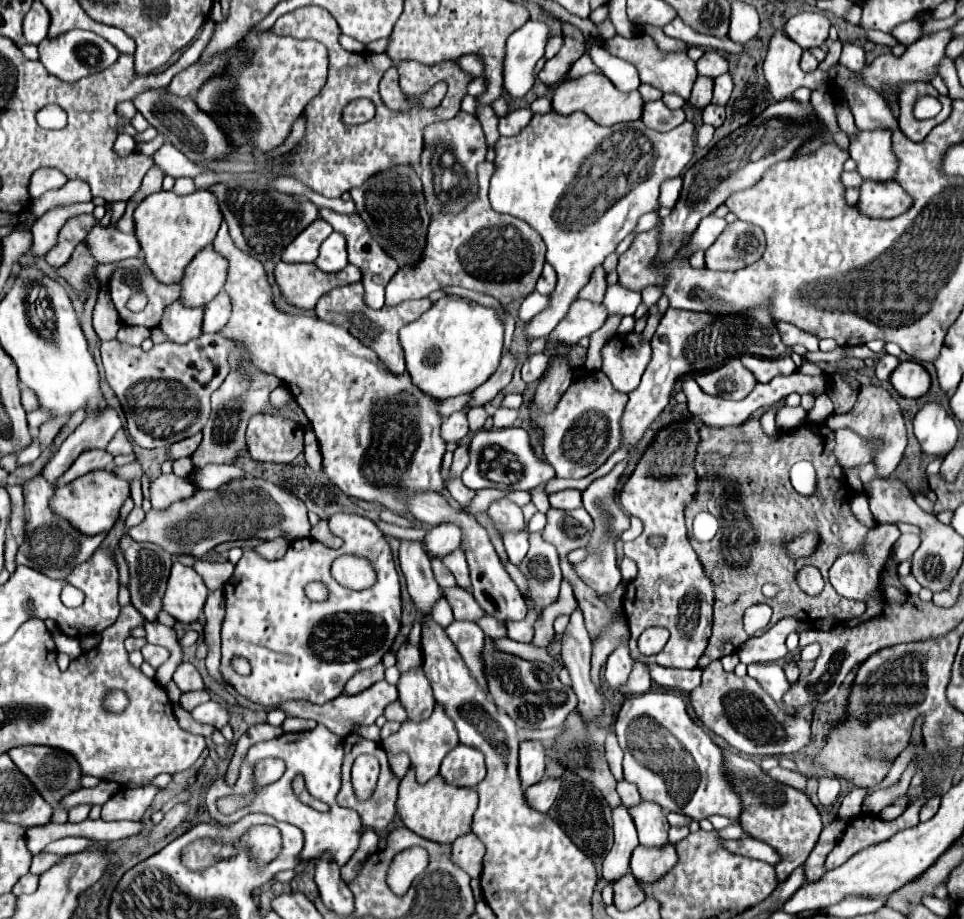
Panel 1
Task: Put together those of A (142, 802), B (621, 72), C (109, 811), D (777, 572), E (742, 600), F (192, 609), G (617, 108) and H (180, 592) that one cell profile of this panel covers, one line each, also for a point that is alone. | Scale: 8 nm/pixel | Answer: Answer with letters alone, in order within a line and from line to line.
A C
B
D E
F H
G

